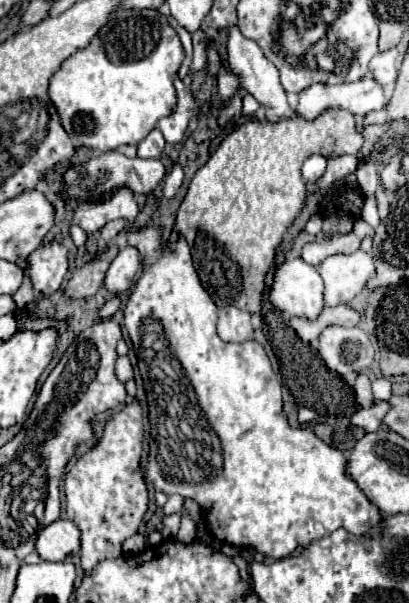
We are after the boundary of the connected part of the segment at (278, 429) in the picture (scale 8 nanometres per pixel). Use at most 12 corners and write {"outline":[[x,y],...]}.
{"outline":[[136,229],[124,309],[148,481],[274,561],[382,523],[344,453],[292,429],[262,345],[218,337],[182,235]]}

